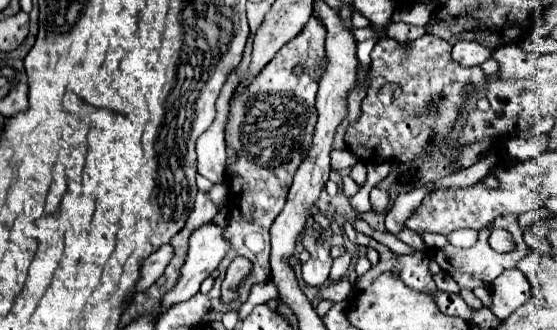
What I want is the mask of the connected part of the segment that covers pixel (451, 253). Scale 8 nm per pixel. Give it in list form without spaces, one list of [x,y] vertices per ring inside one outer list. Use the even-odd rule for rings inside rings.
[[[496,218],[492,224],[488,224],[484,230],[480,230],[480,238],[478,242],[472,246],[472,248],[456,248],[456,246],[446,246],[446,248],[436,248],[430,258],[436,258],[438,264],[442,266],[444,272],[448,272],[460,286],[466,286],[466,288],[474,288],[474,286],[490,286],[494,282],[496,276],[500,276],[504,270],[510,270],[510,268],[516,268],[518,260],[526,254],[526,242],[522,240],[522,232],[516,224],[516,218]],[[494,228],[504,228],[512,234],[514,238],[514,250],[510,252],[496,252],[490,248],[490,232]]]

